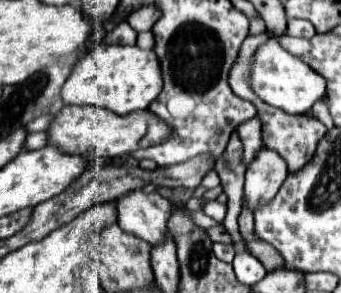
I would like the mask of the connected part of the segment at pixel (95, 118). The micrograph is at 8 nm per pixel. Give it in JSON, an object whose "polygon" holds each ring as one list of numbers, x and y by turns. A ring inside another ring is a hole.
{"polygon":[[66,105,50,123,48,133,50,133,50,145,56,145,60,151,92,159,92,157,120,157,134,153,138,149,164,143,164,139,168,139,170,135,170,125,158,119,158,115,150,113,148,109,132,111,128,115,114,115,112,111,94,105,82,105,82,107]]}

